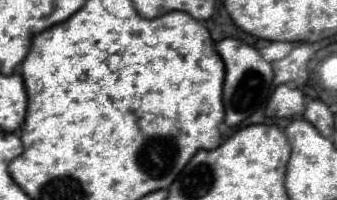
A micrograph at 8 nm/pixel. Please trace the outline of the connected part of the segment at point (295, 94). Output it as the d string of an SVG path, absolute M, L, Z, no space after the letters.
M280 85L272 93L272 99L268 101L266 115L268 117L294 117L302 115L306 107L306 97L298 87Z

